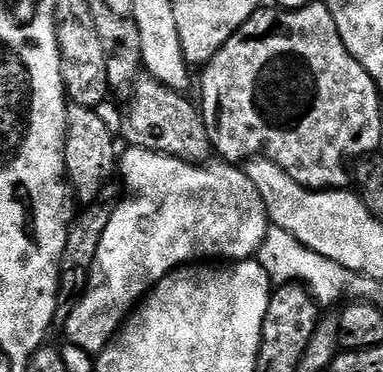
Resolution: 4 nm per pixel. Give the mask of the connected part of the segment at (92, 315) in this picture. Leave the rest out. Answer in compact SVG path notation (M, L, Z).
M136 146L124 149L124 151L124 154L122 151L121 157L117 162L117 174L120 179L123 177L123 186L127 189L127 195L119 203L114 203L111 215L109 216L109 224L105 224L105 232L101 236L101 244L97 247L97 260L93 260L93 264L91 265L91 279L87 285L87 291L83 293L81 300L75 306L71 307L71 315L65 327L65 333L67 333L67 337L65 337L66 341L76 345L77 348L83 349L84 352L92 356L97 356L115 339L116 334L118 334L135 307L142 303L143 299L151 293L151 289L165 275L171 273L172 270L179 269L181 266L195 264L200 260L226 260L228 263L232 263L254 259L258 255L261 244L265 240L269 229L267 209L257 192L257 188L253 184L253 180L249 180L246 169L240 168L235 164L228 164L222 160L215 160L210 164L186 162L168 154L149 152Z

